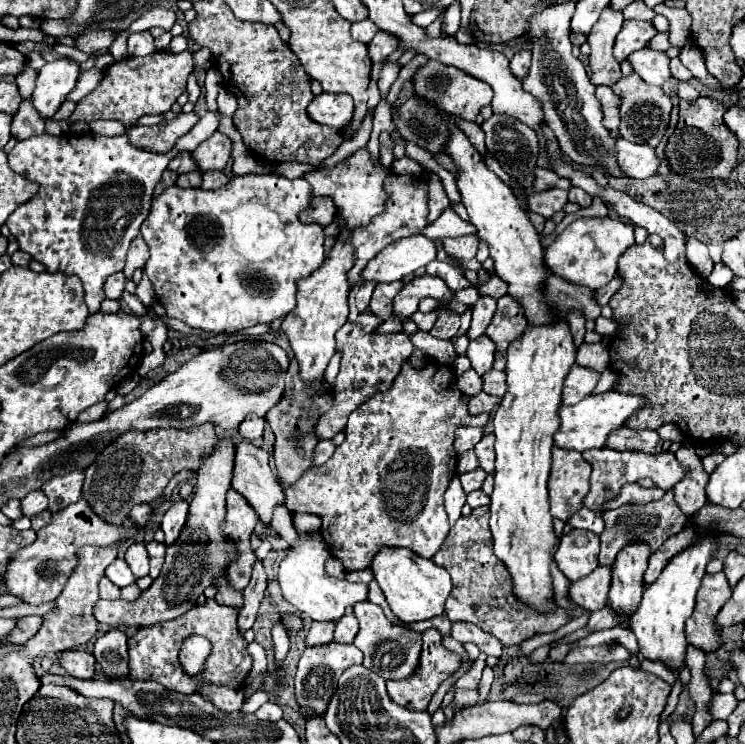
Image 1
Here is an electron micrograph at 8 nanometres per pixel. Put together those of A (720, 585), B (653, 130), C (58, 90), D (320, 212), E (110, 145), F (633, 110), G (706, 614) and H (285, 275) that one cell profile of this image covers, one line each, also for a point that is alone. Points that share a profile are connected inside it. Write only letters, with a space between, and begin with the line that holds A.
A G
B F
C
D
E
H

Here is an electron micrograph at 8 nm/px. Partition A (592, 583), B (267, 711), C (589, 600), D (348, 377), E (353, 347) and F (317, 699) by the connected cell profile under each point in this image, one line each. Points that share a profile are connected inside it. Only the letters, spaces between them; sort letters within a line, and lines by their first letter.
A C
B
D E
F

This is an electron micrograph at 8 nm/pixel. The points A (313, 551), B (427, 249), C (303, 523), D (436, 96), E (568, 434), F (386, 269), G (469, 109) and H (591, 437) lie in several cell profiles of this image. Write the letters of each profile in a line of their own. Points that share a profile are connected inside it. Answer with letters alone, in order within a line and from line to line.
A
B F
C
D G
E H

